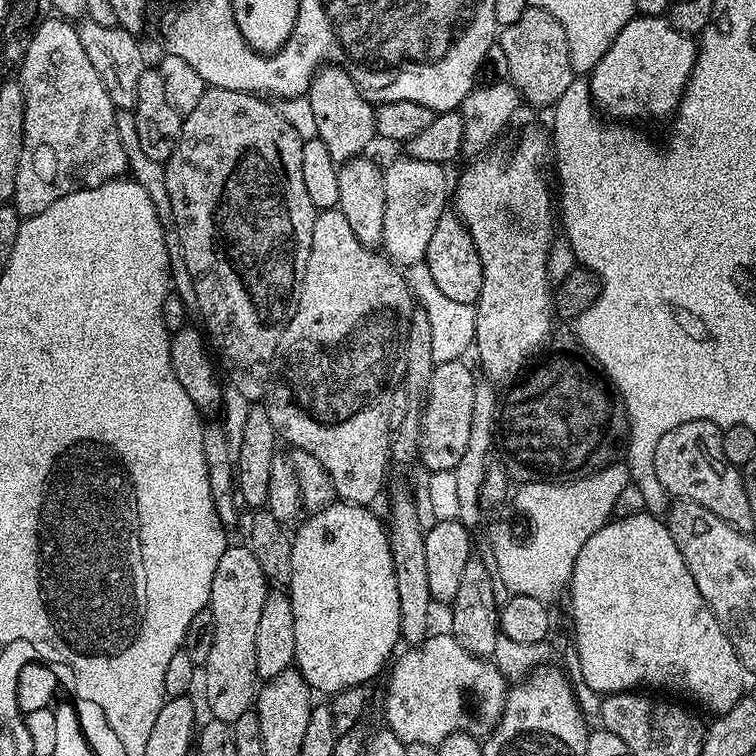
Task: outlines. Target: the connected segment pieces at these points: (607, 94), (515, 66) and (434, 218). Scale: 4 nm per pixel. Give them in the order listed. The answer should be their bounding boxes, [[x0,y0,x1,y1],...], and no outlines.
[[590,15,697,122],[498,6,574,110],[382,154,450,266]]

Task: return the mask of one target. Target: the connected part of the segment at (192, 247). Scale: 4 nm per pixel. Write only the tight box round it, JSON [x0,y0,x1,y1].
[162,87,318,402]

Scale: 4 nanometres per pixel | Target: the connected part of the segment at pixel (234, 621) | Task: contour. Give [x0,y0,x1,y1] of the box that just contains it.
[202,543,270,680]

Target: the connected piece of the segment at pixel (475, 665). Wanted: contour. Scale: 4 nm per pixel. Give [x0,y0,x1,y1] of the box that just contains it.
[384,631,510,745]

